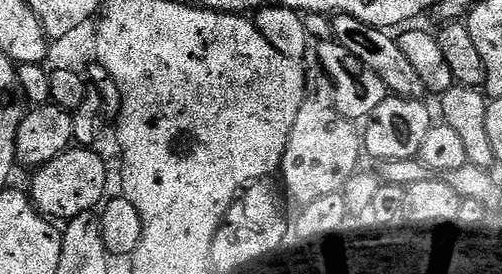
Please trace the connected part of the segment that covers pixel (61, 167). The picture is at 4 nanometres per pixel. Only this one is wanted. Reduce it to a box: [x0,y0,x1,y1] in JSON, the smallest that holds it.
[29,148,107,220]

